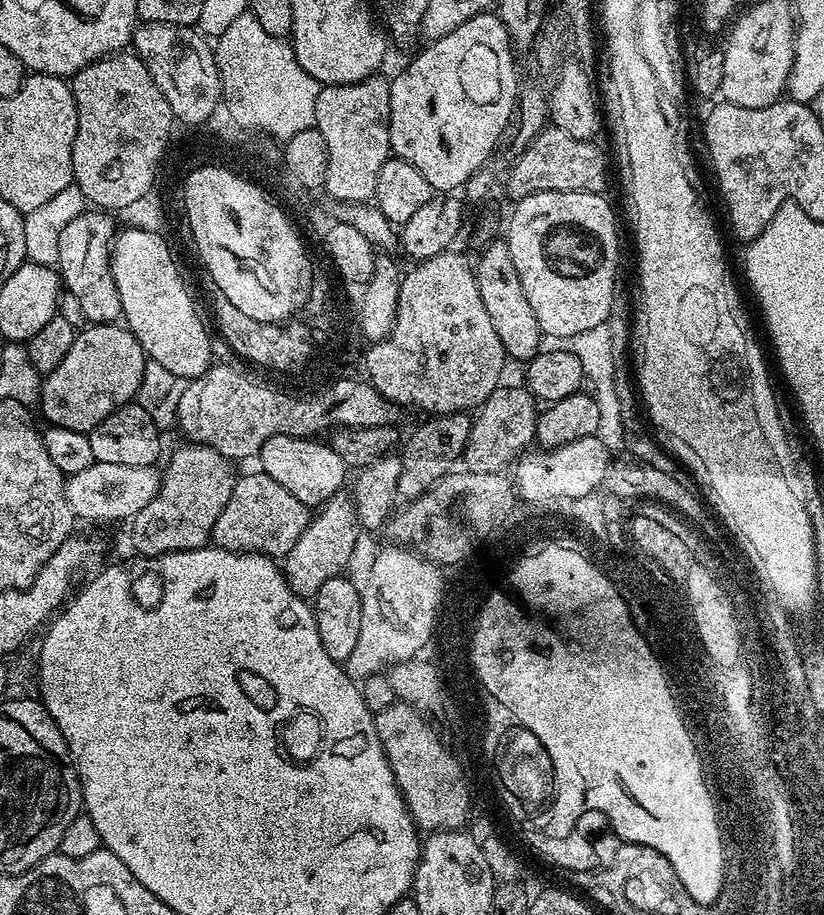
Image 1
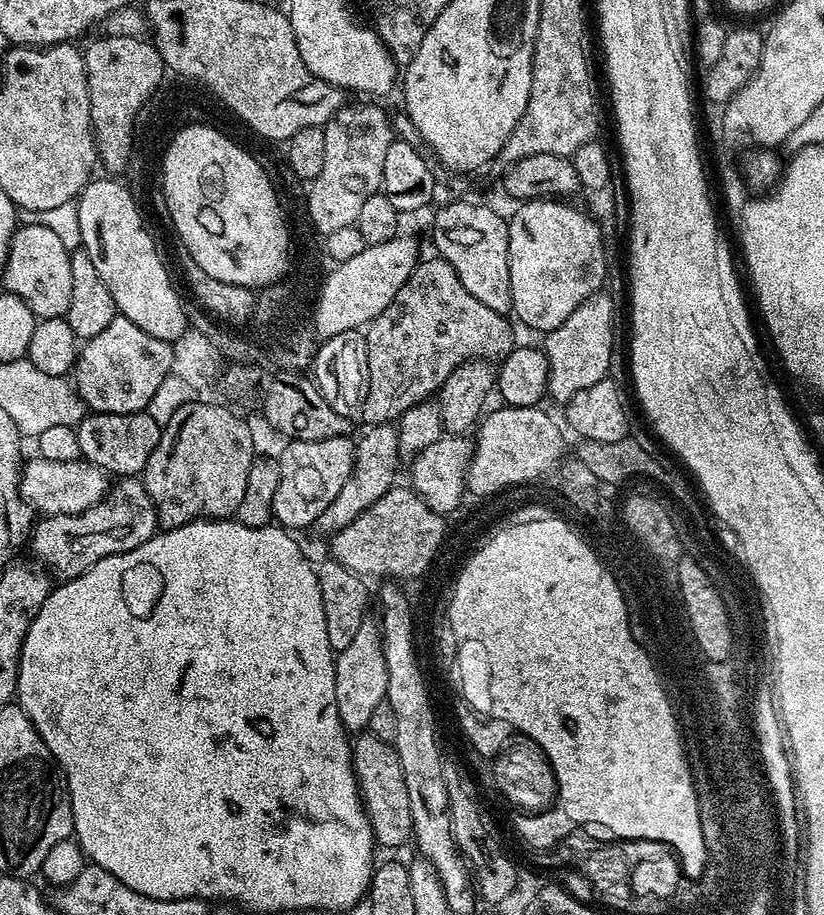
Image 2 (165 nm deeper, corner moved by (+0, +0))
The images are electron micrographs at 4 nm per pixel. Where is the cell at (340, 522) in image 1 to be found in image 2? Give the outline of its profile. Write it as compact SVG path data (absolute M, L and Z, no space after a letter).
M391 423L373 424L367 431L369 432L361 440L355 441L356 461L350 470L350 478L346 478L346 483L342 485L342 490L338 490L334 502L330 502L330 506L326 506L322 514L318 514L315 531L331 534L350 526L350 522L354 522L358 514L370 510L370 506L374 506L374 502L378 502L378 498L382 498L382 494L386 494L397 483L396 471L400 468L402 457L399 454L396 428Z

